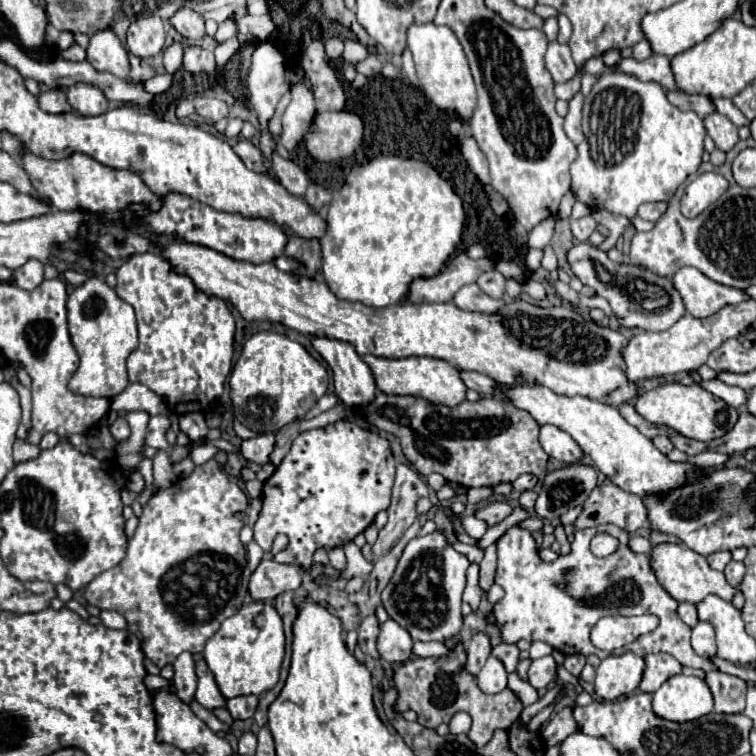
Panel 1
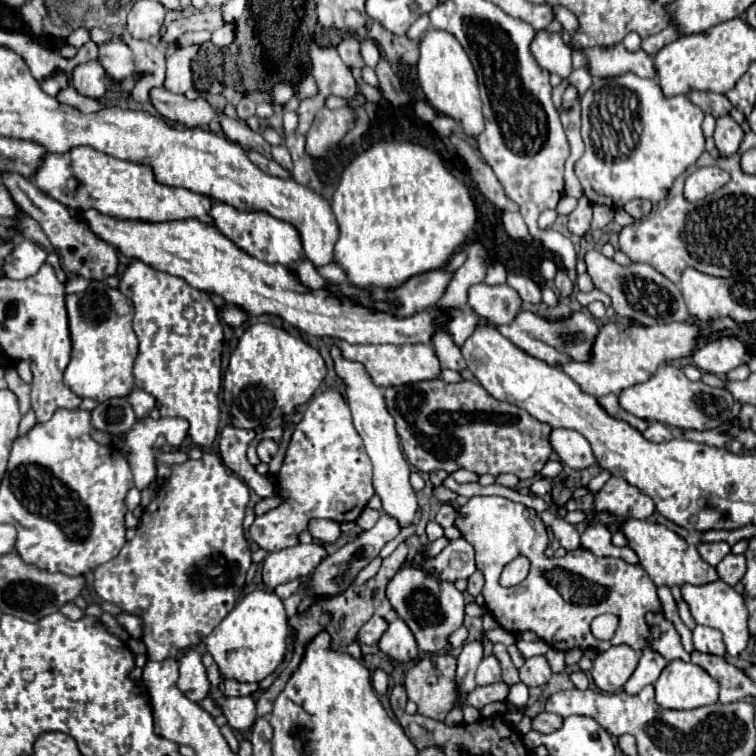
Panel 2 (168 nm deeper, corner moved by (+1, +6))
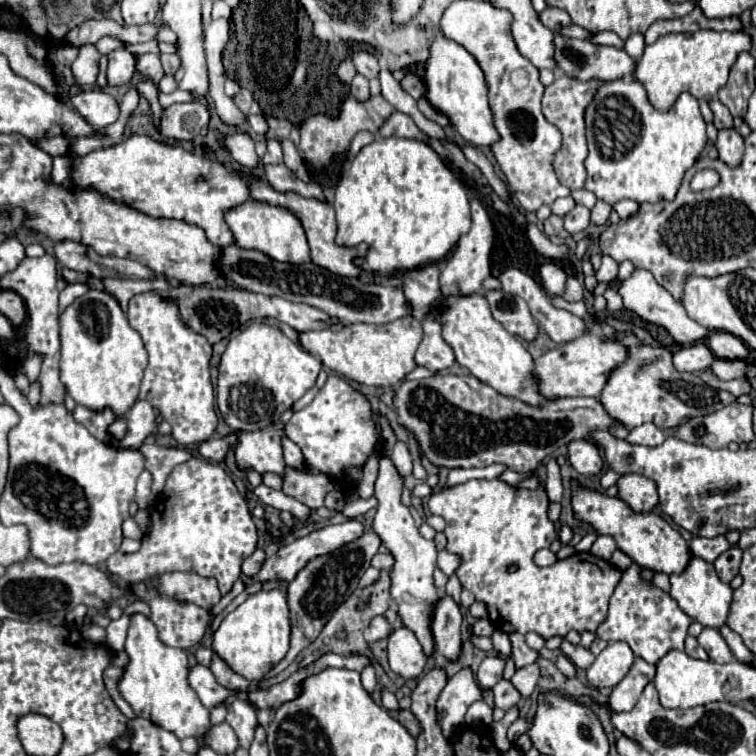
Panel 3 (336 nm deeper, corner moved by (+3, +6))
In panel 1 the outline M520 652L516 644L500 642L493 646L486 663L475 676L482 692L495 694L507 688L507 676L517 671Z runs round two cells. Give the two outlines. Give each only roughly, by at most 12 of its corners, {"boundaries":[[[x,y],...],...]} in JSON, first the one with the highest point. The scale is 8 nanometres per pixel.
{"boundaries":[[[500,642],[491,654],[504,663],[507,673],[517,671],[516,644]],[[490,654],[475,682],[484,693],[507,688],[504,663]]]}

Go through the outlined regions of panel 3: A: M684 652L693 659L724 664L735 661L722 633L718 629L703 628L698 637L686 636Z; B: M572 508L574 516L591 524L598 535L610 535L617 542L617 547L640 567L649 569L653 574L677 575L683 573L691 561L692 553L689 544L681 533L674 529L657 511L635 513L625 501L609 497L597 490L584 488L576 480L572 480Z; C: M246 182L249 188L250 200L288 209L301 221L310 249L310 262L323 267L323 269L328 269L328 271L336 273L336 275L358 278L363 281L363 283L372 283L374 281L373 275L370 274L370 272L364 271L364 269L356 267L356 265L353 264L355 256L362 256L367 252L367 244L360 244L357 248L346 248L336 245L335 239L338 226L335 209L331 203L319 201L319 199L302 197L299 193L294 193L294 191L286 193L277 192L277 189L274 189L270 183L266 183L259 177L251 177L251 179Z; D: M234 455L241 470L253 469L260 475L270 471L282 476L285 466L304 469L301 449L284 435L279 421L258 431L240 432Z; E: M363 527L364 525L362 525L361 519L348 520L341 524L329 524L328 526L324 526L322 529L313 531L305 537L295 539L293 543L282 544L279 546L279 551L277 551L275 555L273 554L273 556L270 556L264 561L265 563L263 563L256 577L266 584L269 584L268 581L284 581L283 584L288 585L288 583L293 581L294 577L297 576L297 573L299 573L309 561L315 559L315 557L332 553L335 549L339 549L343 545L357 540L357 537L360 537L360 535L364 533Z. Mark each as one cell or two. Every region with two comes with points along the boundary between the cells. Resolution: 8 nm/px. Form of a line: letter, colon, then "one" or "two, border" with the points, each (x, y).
A: two, border (696, 638), (698, 644), (710, 659)
B: one
C: one
D: two, border (283, 434), (279, 437), (279, 440), (286, 465)
E: one

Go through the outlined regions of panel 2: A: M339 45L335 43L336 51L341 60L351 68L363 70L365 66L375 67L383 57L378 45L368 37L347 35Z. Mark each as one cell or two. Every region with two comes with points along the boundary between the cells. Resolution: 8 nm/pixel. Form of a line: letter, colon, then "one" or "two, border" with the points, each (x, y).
A: two, border (361, 37), (359, 40), (359, 52), (365, 65)

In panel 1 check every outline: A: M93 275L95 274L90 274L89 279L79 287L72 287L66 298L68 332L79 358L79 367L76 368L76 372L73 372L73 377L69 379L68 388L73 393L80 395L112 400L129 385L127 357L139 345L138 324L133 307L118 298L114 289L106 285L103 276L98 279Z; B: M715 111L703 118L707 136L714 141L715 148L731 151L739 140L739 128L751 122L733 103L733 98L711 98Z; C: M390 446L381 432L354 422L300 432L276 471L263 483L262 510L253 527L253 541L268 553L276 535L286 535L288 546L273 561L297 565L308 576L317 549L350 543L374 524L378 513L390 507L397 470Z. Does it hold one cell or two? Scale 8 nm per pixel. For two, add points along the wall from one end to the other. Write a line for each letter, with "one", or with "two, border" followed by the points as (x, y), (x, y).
A: one
B: two, border (715, 111), (717, 110), (725, 115), (738, 128)
C: one

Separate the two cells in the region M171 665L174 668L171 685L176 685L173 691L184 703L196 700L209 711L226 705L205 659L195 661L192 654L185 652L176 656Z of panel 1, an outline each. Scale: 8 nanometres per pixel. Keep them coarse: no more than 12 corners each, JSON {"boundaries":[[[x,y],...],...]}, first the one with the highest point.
{"boundaries":[[[180,653],[173,660],[171,685],[184,703],[195,700],[195,659]],[[205,659],[195,661],[195,700],[209,711],[226,705]]]}

